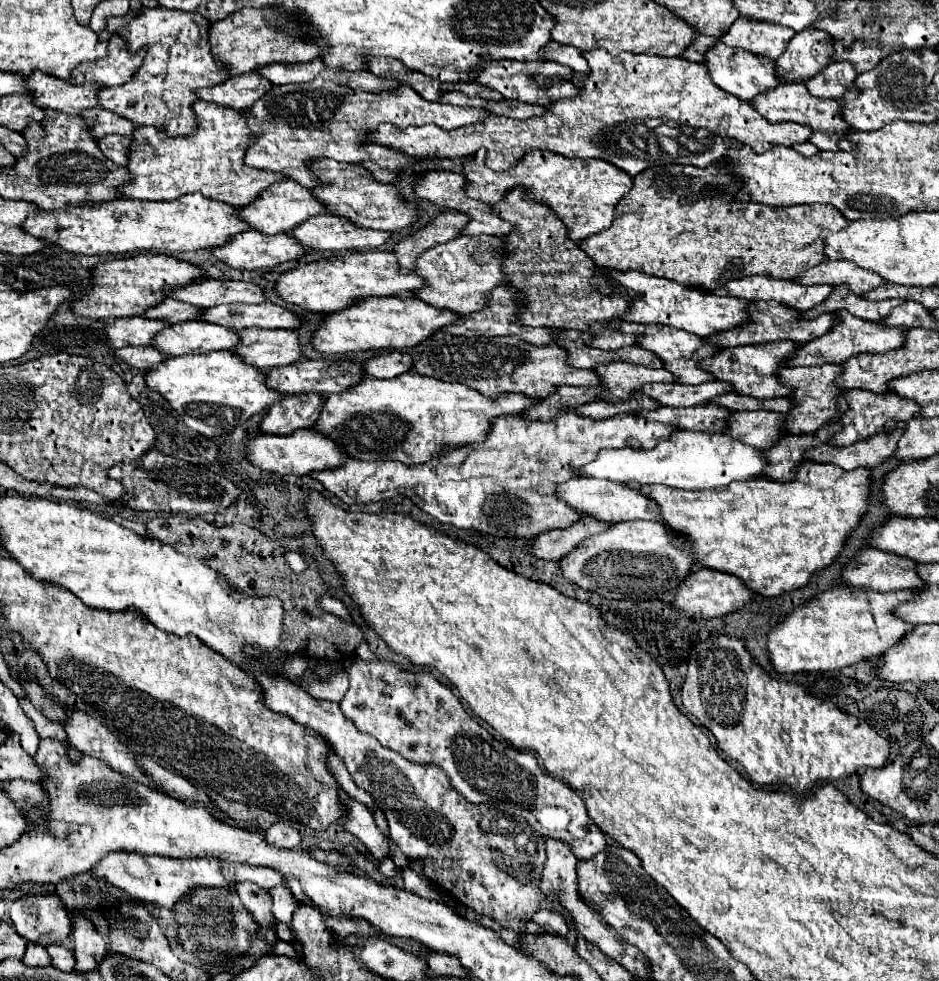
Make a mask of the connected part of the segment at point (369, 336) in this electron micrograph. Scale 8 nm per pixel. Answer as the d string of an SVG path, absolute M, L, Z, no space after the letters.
M369 297L363 305L353 305L339 313L327 315L321 329L315 333L315 347L323 353L355 353L369 349L405 349L431 339L439 329L459 319L459 313L437 309L417 297Z

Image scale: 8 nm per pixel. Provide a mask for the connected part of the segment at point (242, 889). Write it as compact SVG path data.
M237 881L235 893L241 897L249 915L261 927L275 927L275 917L271 913L271 895L251 881Z

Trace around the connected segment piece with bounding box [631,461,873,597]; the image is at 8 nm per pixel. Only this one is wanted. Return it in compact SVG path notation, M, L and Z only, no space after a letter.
M805 461L799 467L795 481L735 481L727 489L715 491L683 491L671 489L667 485L631 485L647 497L659 501L663 509L663 521L675 529L679 535L685 535L697 547L697 563L731 573L739 577L749 589L765 595L779 597L795 589L805 587L811 577L835 563L839 553L845 549L847 539L859 527L861 519L869 509L871 499L871 469L857 467L851 471L839 469L831 463Z

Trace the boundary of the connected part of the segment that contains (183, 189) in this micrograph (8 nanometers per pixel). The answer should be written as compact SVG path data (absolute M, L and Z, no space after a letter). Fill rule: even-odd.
M197 101L195 113L199 127L187 137L169 137L155 127L135 129L127 165L133 173L133 181L123 187L123 195L127 199L173 201L199 191L205 197L243 207L257 201L259 195L273 183L287 179L281 173L245 165L245 153L249 145L255 143L255 135L249 131L245 113L223 105L211 105L207 101Z

